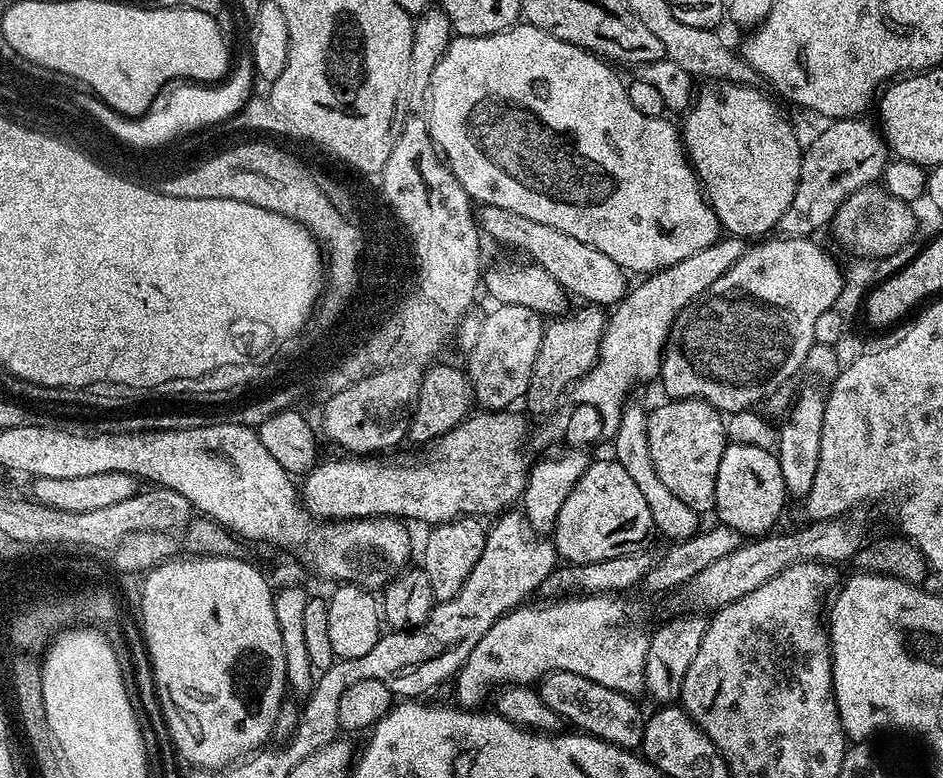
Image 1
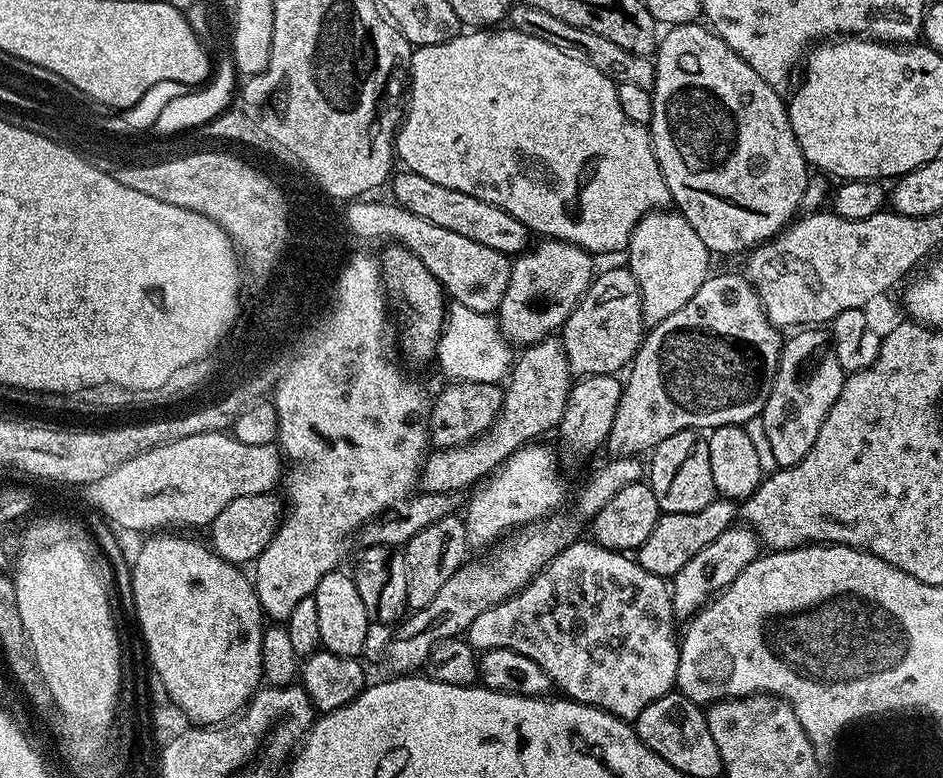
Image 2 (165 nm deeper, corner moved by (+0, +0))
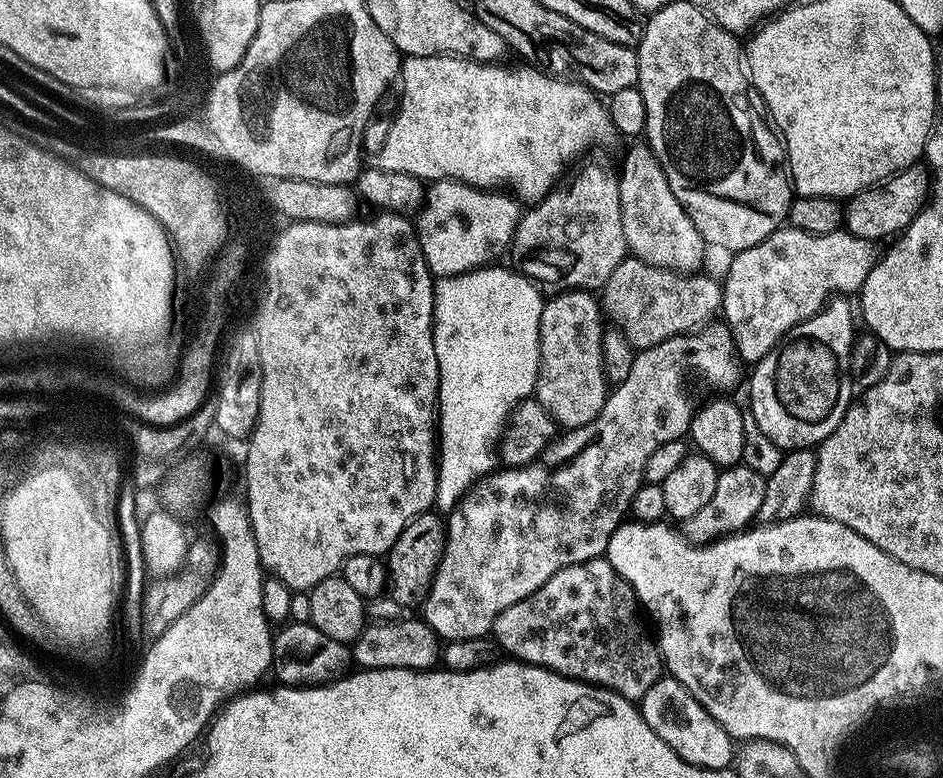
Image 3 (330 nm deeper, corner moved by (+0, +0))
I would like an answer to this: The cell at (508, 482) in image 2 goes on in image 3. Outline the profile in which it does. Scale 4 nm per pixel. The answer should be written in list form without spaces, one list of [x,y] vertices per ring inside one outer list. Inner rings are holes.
[[[714,322],[705,323],[703,326],[681,336],[671,336],[669,340],[658,342],[658,346],[639,349],[635,353],[636,357],[633,358],[632,365],[626,368],[624,372],[624,381],[609,391],[608,401],[604,403],[602,410],[593,420],[586,422],[586,426],[569,428],[563,434],[557,435],[531,464],[504,466],[499,470],[489,472],[487,476],[481,476],[460,497],[456,507],[451,509],[449,516],[452,517],[447,517],[444,553],[440,559],[438,570],[434,574],[434,582],[430,586],[428,597],[424,599],[422,605],[422,611],[424,611],[422,612],[422,619],[434,629],[441,641],[449,642],[487,637],[492,631],[498,614],[502,614],[502,610],[506,610],[509,606],[514,606],[514,602],[522,602],[522,598],[534,594],[534,590],[538,590],[551,576],[558,574],[558,570],[562,570],[570,564],[581,564],[586,560],[599,560],[607,553],[608,543],[614,530],[618,530],[618,526],[625,523],[632,507],[632,499],[636,497],[636,491],[644,483],[646,458],[650,458],[650,454],[654,454],[654,450],[658,450],[658,446],[671,440],[687,437],[692,427],[692,420],[705,402],[711,401],[713,398],[723,397],[725,394],[732,394],[728,392],[734,391],[739,384],[741,387],[740,367],[742,367],[742,361],[736,351],[736,341],[733,339],[732,329],[724,322],[712,323]]]

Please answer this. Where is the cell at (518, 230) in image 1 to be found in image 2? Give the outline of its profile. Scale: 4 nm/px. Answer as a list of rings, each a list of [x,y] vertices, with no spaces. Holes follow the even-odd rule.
[[[407,170],[398,172],[390,180],[391,199],[401,208],[410,210],[410,214],[418,214],[418,218],[434,222],[434,226],[443,226],[446,230],[454,230],[454,234],[462,234],[474,242],[482,242],[482,246],[490,246],[490,250],[498,250],[509,258],[523,253],[529,247],[528,227],[518,222],[518,218],[506,214],[506,210],[490,202],[482,202],[482,198],[462,194],[462,190],[450,190],[450,186],[438,186],[438,182],[422,178],[422,174],[414,174]]]

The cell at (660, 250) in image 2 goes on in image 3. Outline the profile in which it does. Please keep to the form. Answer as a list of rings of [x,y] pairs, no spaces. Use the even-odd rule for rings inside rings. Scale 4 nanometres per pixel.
[[[636,142],[626,154],[622,162],[622,170],[618,172],[619,179],[619,202],[622,206],[622,228],[626,235],[626,242],[629,253],[644,263],[664,270],[671,270],[682,274],[692,274],[699,271],[704,260],[704,254],[708,251],[708,246],[704,243],[704,239],[690,221],[689,216],[685,212],[685,208],[681,206],[674,192],[670,188],[669,182],[666,181],[665,172],[661,168],[661,164],[647,143]]]

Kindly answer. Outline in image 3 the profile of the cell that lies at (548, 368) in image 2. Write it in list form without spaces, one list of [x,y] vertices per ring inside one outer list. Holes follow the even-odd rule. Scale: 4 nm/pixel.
[[[564,290],[553,296],[556,296],[553,300],[551,298],[545,299],[542,318],[540,319],[540,368],[537,370],[534,399],[544,407],[561,429],[581,428],[586,426],[586,422],[590,422],[600,413],[602,406],[608,401],[610,391],[610,386],[606,381],[606,367],[604,368],[604,328],[600,325],[600,320],[602,321],[601,305],[598,303],[597,297],[588,290]]]

